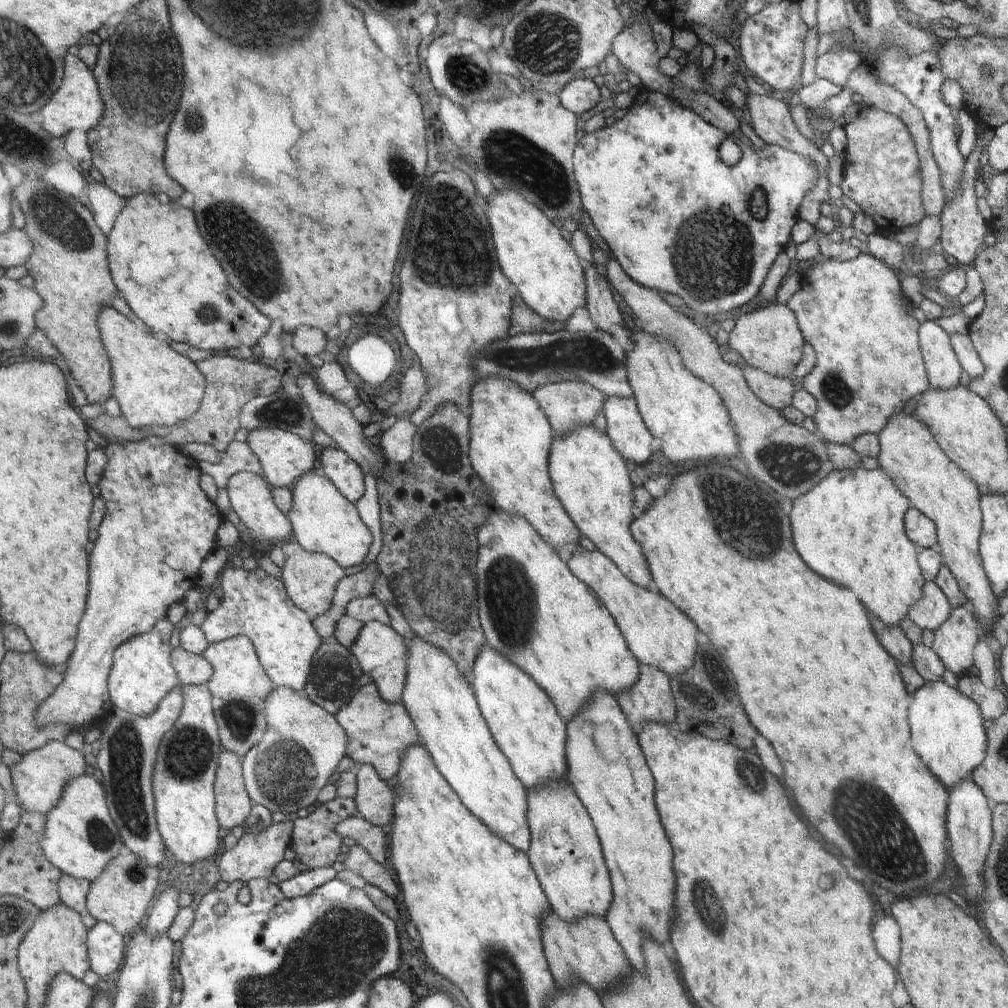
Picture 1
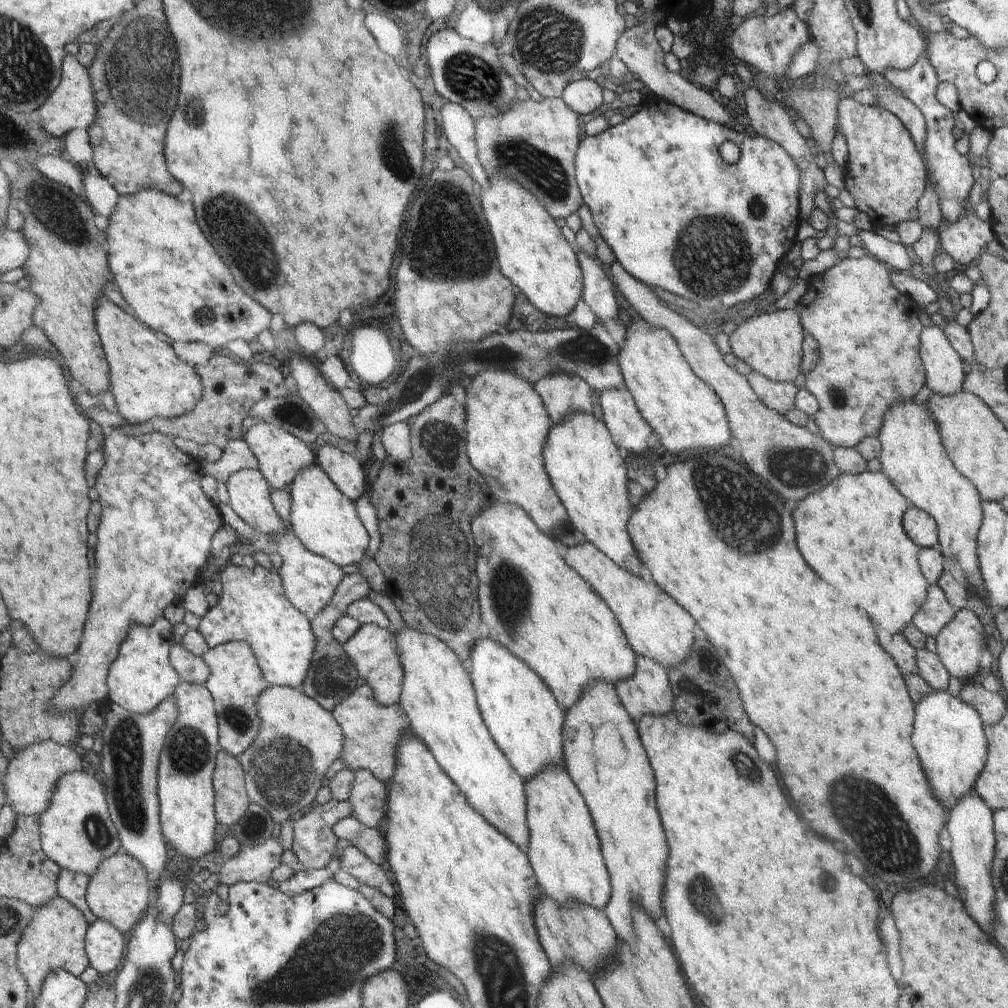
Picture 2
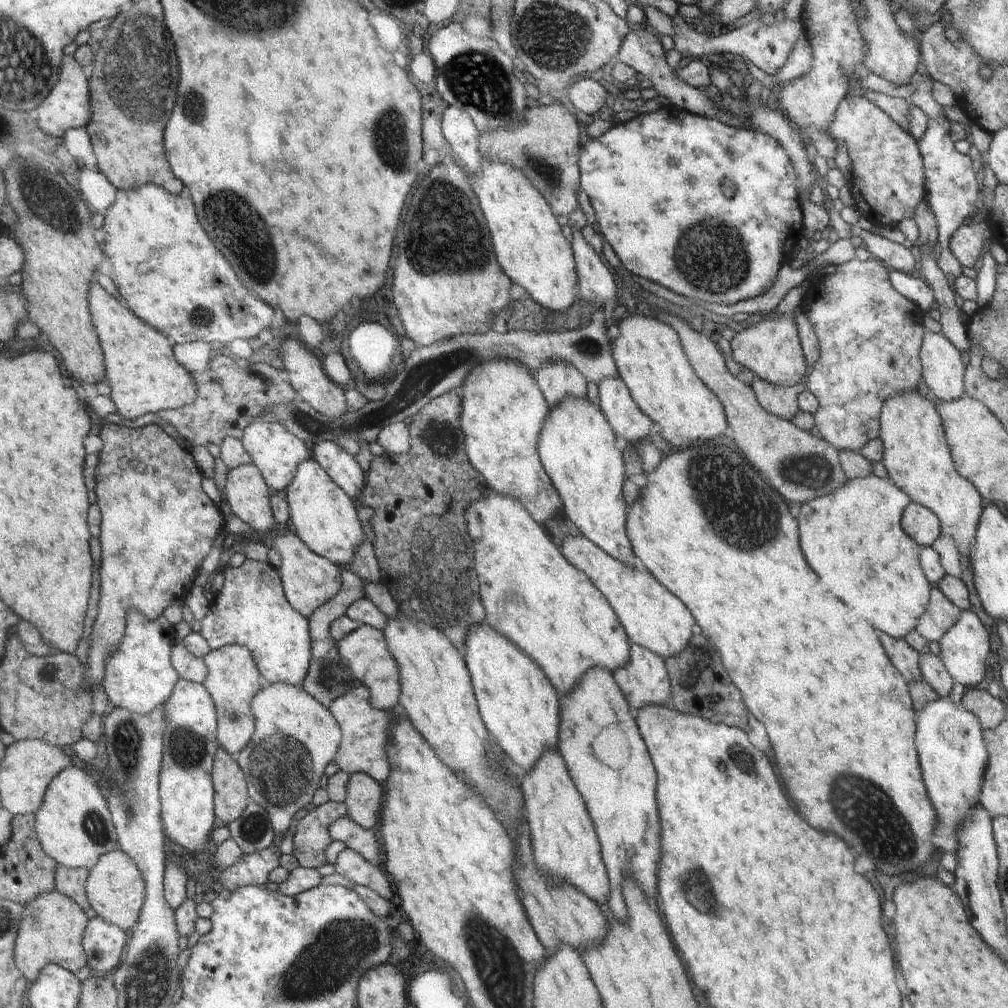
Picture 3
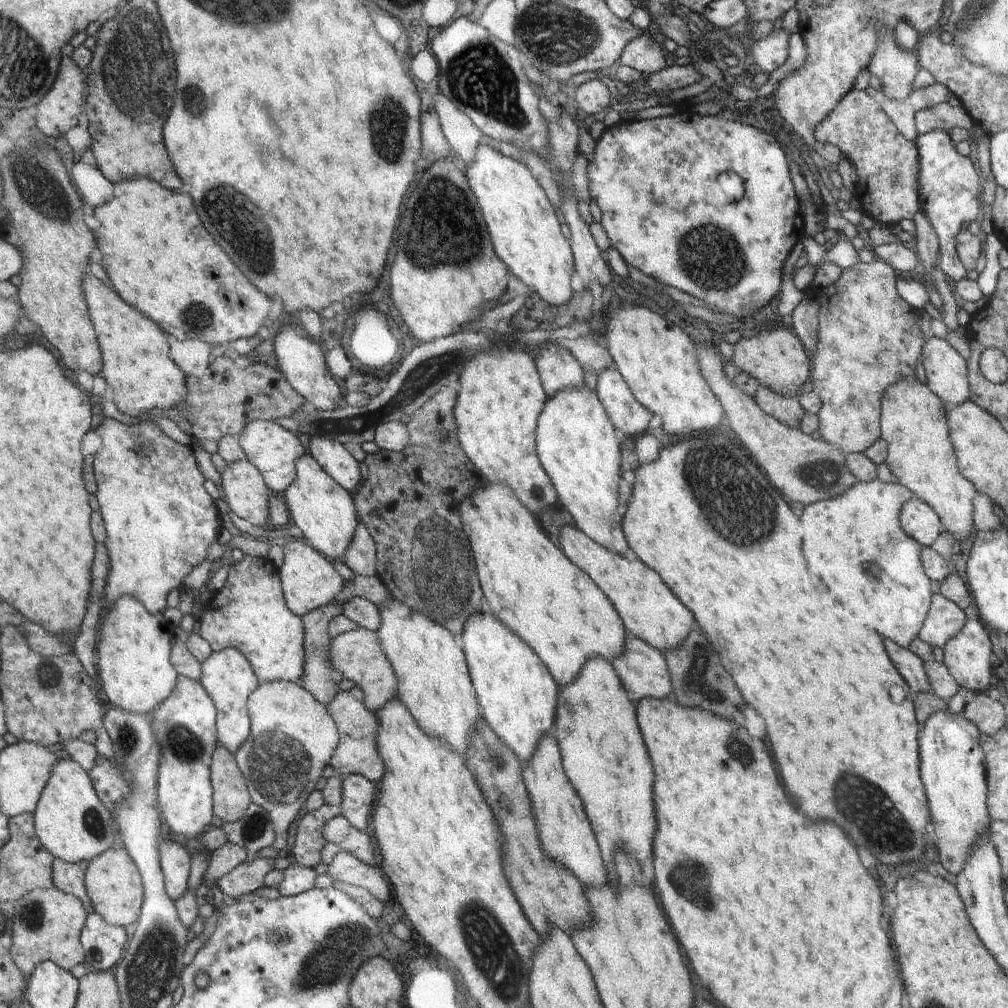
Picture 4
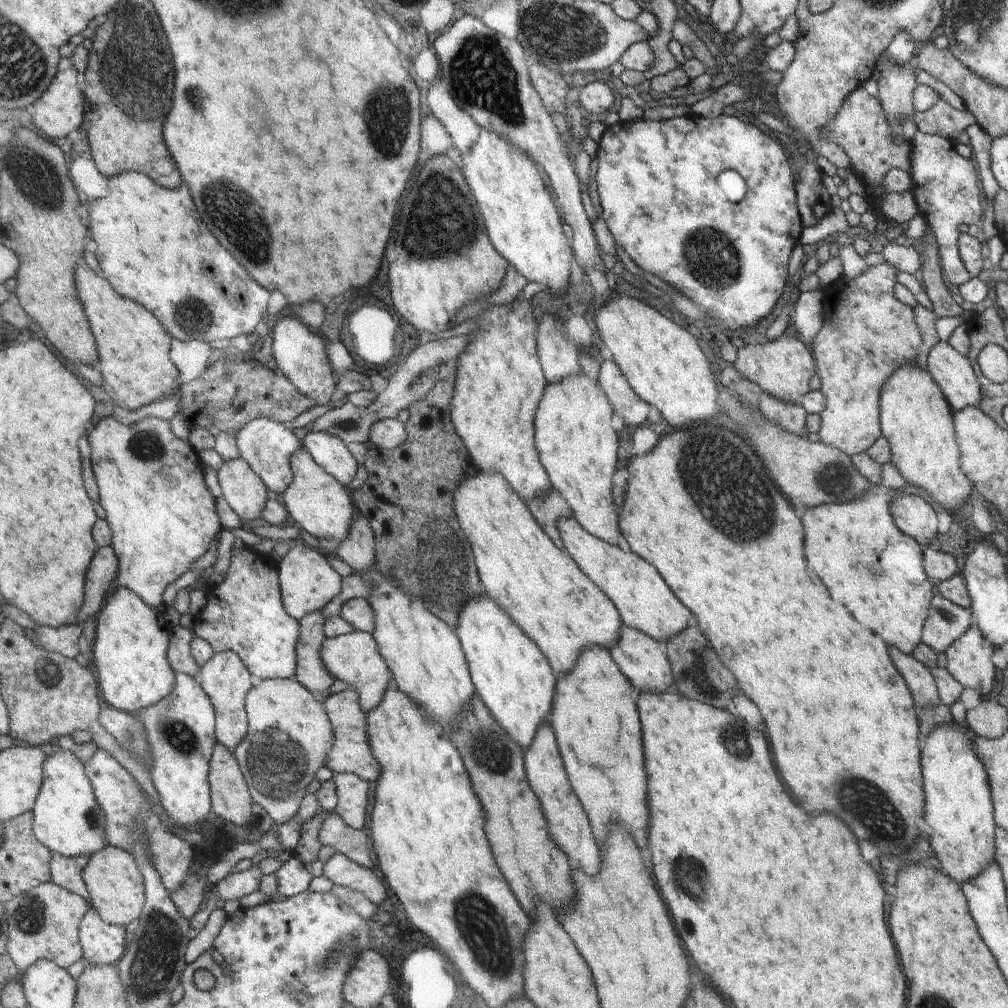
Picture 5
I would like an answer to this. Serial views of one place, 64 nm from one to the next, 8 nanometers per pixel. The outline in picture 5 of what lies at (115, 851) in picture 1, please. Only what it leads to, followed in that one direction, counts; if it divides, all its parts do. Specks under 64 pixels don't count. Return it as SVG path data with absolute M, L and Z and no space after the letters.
M61 750L48 756L46 762L46 782L42 786L40 798L38 798L35 813L36 836L53 852L60 852L64 856L82 856L82 854L94 855L98 850L106 848L106 814L96 798L94 783L88 776L86 765L76 754L70 750Z

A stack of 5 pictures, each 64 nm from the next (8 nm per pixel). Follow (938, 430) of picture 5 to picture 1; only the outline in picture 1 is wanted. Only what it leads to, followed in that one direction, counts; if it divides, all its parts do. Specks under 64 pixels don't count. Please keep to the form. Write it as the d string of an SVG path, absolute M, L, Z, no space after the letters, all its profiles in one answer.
M894 415L879 435L880 467L894 478L898 489L909 498L911 507L925 514L938 530L943 564L957 580L964 593L966 606L975 612L984 631L994 632L1000 598L985 572L981 558L980 539L984 528L981 516L981 493L970 476L960 470L950 456L937 444L928 425L912 415Z

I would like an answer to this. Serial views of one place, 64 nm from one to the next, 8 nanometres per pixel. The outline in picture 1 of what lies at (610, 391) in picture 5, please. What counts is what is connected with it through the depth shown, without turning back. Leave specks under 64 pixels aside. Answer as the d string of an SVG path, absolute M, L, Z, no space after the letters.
M607 397L603 413L606 417L606 435L613 442L613 448L626 461L644 465L652 456L650 444L654 438L645 425L635 399Z

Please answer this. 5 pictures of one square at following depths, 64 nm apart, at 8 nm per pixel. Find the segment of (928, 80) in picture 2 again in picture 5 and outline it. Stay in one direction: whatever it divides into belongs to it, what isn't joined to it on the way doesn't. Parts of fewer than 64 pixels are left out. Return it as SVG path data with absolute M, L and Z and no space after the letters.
M917 130L909 144L910 147L910 191L920 214L932 228L938 245L941 271L948 282L960 288L972 278L961 256L958 256L958 234L960 224L978 226L982 206L980 206L980 188L978 176L974 172L972 159L962 158L948 138L937 134L925 134Z

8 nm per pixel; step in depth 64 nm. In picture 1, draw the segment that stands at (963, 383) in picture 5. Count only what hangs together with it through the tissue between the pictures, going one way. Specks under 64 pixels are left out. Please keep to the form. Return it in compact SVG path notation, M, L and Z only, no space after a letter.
M934 321L922 322L920 327L921 353L929 372L930 387L950 389L956 387L963 369L957 360L950 336Z

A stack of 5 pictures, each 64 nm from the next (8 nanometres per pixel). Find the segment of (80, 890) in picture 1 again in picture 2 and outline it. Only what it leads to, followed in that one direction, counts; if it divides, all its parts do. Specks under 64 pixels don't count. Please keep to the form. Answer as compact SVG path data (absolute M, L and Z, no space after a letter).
M67 869L63 870L59 881L59 896L66 898L71 904L80 909L91 926L99 920L99 917L89 906L88 895L92 882L87 875L74 873Z

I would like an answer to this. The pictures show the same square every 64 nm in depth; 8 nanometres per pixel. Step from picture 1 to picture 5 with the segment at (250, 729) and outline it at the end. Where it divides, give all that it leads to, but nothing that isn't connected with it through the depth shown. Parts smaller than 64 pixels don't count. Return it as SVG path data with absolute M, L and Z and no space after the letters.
M228 651L216 653L214 658L201 670L202 686L214 701L214 708L217 712L218 740L231 750L238 748L238 744L242 742L248 730L248 719L244 706L247 692L250 692L252 688L248 669L236 652Z

